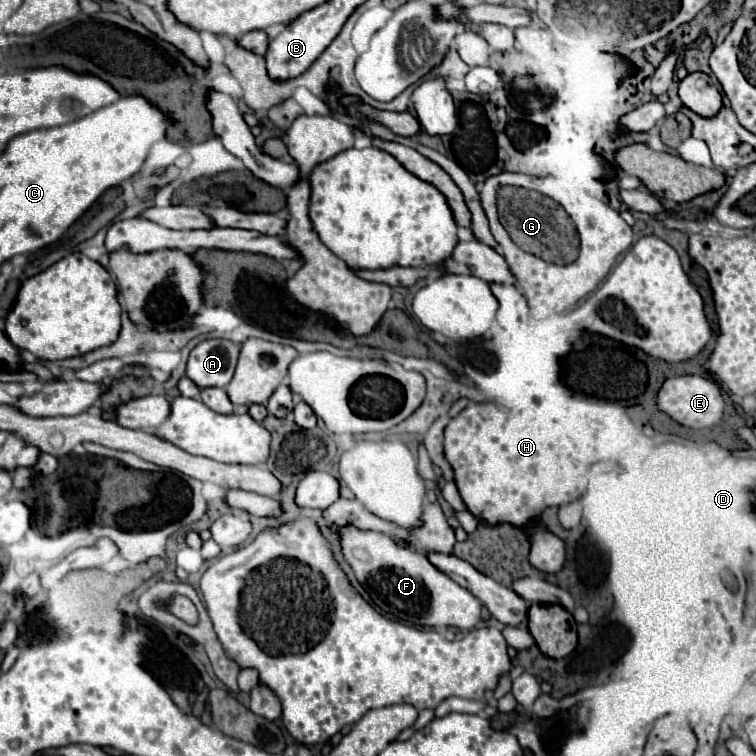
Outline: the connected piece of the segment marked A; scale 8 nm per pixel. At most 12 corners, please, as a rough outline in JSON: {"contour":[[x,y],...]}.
{"contour":[[198,343],[186,375],[200,387],[226,387],[238,347]]}

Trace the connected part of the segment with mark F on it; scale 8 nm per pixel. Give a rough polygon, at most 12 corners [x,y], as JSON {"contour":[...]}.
{"contour":[[340,529],[374,605],[416,627],[472,629],[482,603],[390,535]]}

